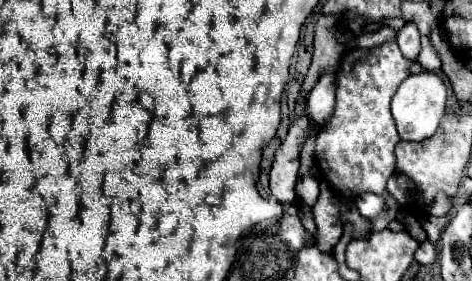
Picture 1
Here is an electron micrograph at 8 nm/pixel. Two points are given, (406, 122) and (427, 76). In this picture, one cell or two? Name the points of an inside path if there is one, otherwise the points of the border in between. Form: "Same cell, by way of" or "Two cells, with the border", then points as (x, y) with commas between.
Same cell, by way of (420, 99)

